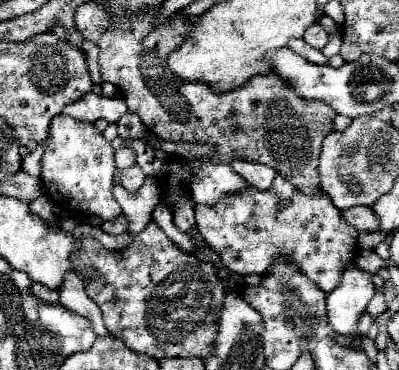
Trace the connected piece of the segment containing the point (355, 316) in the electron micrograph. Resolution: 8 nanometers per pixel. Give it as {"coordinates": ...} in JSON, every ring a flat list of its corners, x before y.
{"coordinates":[[351,263,345,269,339,285,327,295,327,317,333,331,357,339,359,319,373,295,375,285,371,281,371,273,361,271]]}

